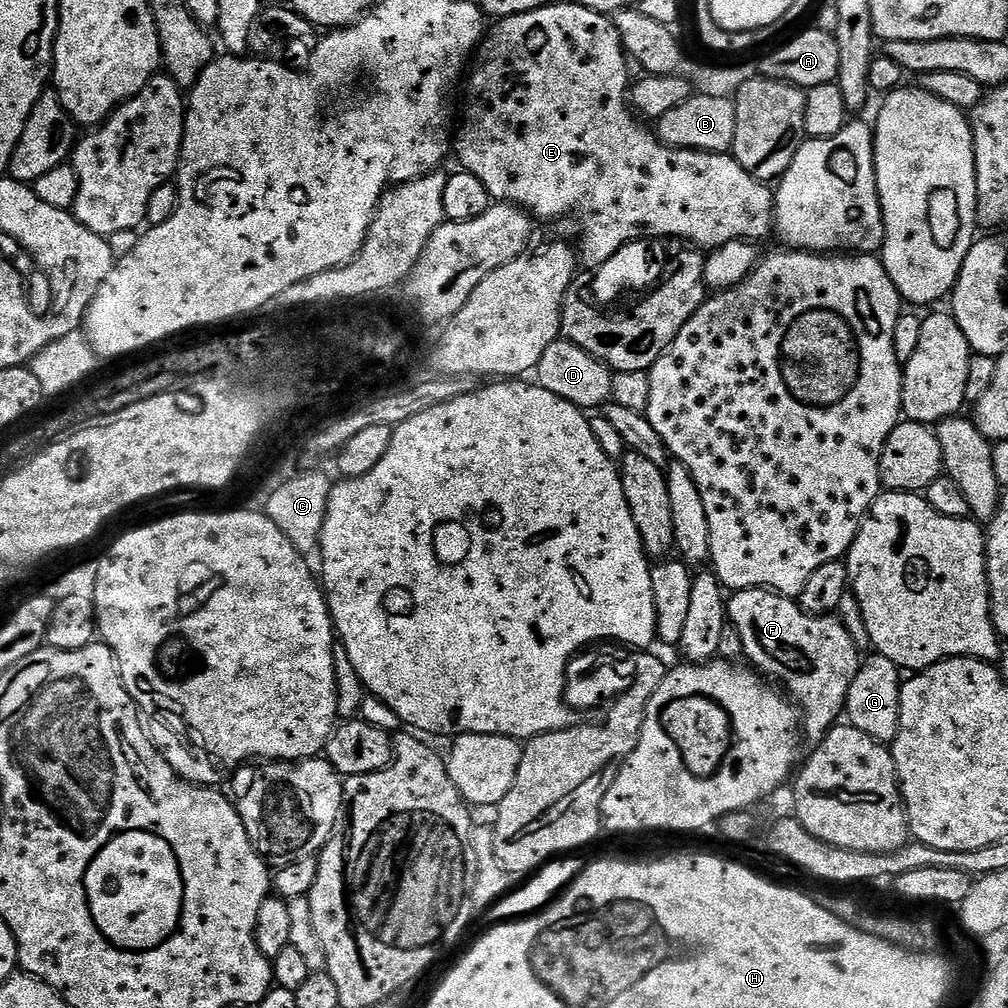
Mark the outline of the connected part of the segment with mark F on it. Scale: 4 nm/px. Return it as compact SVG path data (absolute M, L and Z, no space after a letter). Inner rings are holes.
M745 588L731 593L728 600L728 622L742 636L747 663L752 663L749 665L761 677L769 681L777 680L772 681L777 685L784 684L783 691L802 713L803 735L807 739L809 736L812 742L823 740L825 732L845 715L850 682L854 682L862 663L862 653L854 646L854 638L850 638L850 630L846 630L839 615L812 616L791 596L782 596L767 588Z

